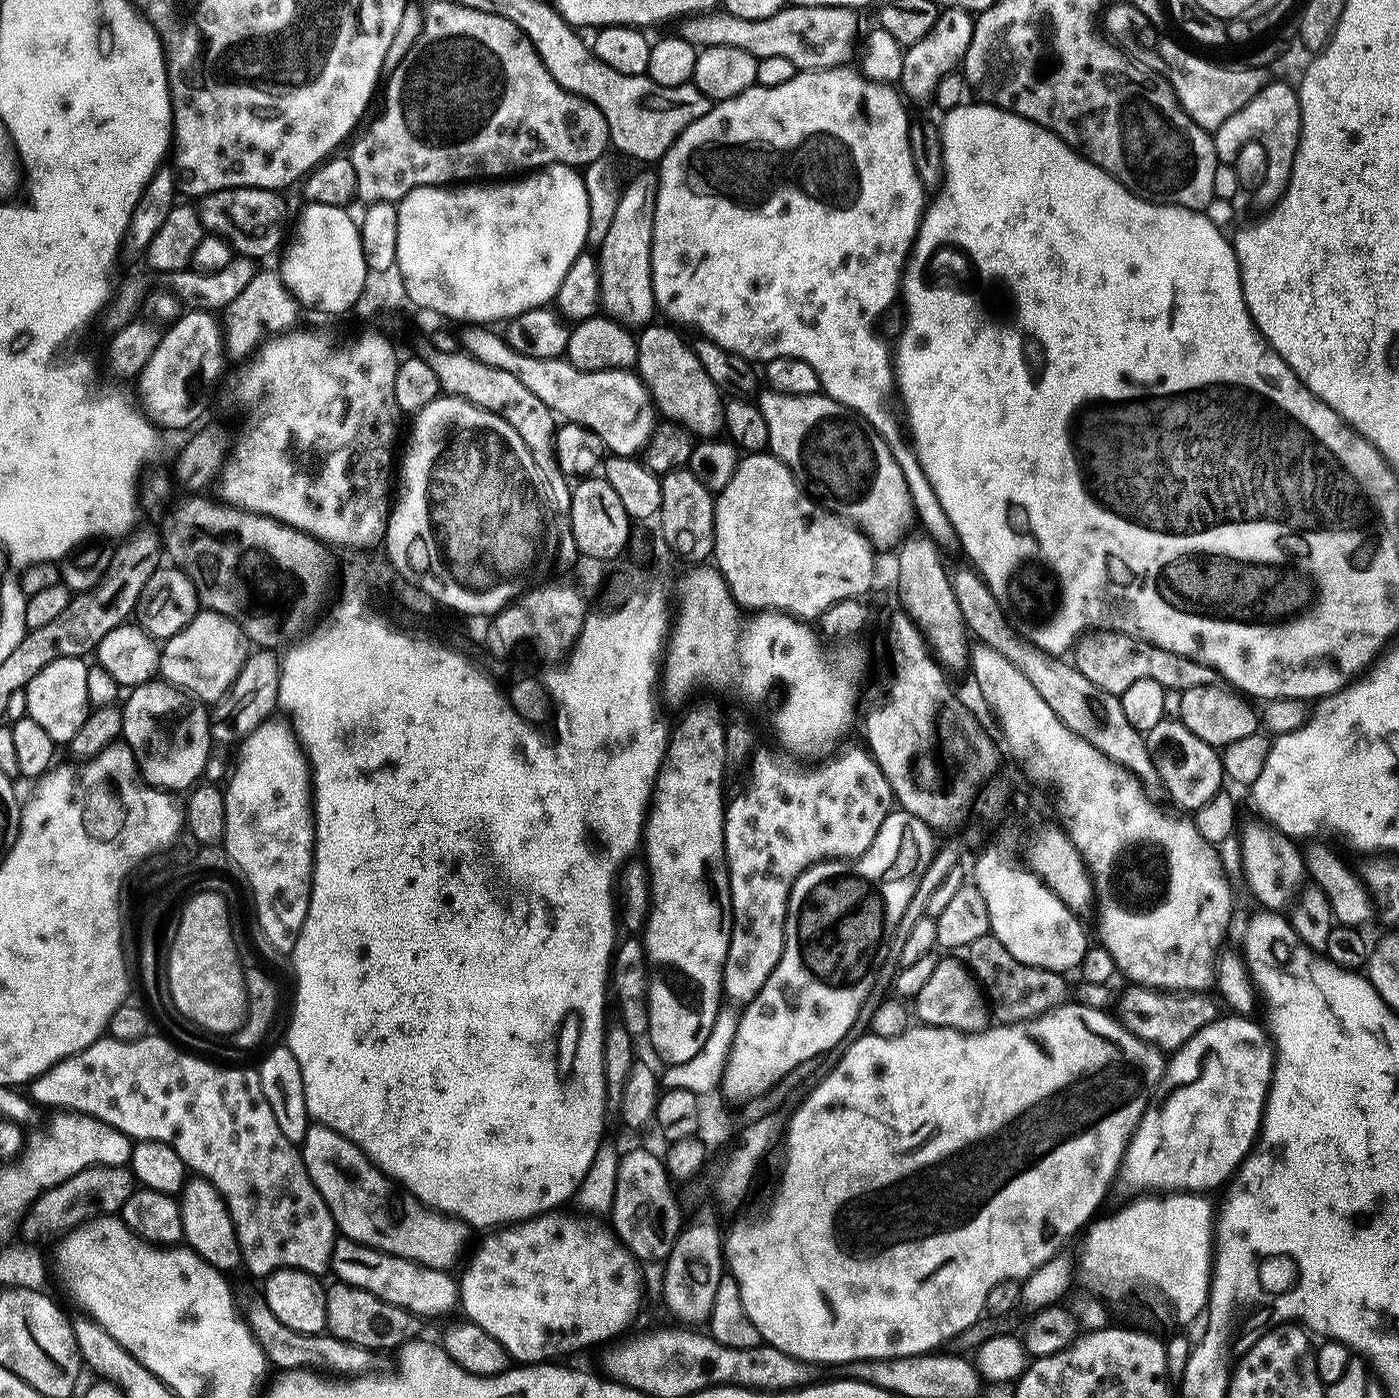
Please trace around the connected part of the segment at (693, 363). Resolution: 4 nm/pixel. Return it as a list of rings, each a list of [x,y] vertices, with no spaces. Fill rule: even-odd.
[[[652,322],[639,333],[635,367],[644,381],[659,415],[665,421],[682,424],[700,438],[712,438],[721,431],[724,422],[724,400],[721,389],[702,370],[691,343],[687,344],[672,328]]]

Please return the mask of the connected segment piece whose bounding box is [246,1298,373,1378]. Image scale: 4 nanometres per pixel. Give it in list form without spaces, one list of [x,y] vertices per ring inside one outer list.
[[[262,1298],[257,1299],[257,1304],[246,1312],[246,1319],[269,1363],[278,1370],[315,1370],[320,1374],[333,1372],[336,1375],[333,1377],[336,1378],[356,1378],[371,1369],[368,1367],[372,1364],[373,1353],[369,1349],[347,1344],[327,1334],[311,1336],[290,1330],[282,1326],[278,1318],[274,1318],[274,1310],[270,1310],[270,1306]]]

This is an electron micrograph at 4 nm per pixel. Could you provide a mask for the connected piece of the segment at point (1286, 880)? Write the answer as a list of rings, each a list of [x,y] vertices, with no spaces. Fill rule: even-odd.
[[[1269,827],[1248,828],[1244,832],[1244,838],[1240,842],[1240,862],[1244,866],[1244,878],[1249,888],[1260,902],[1260,908],[1264,910],[1284,910],[1284,907],[1296,896],[1296,891],[1306,883],[1304,857],[1301,849],[1296,849],[1291,839],[1283,833],[1271,830]]]

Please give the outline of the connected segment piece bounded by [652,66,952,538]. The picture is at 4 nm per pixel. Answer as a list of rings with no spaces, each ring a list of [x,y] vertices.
[[[846,67],[797,71],[796,76],[790,78],[790,82],[782,82],[782,86],[747,88],[734,98],[713,103],[711,110],[698,118],[698,122],[686,126],[684,133],[672,143],[670,150],[658,164],[660,185],[656,191],[652,227],[652,293],[657,309],[662,312],[664,310],[665,314],[674,320],[682,320],[690,327],[697,328],[703,339],[712,340],[718,346],[744,356],[747,360],[767,362],[779,356],[789,356],[802,358],[802,362],[810,362],[810,366],[814,366],[814,374],[818,374],[820,379],[823,395],[855,412],[888,443],[890,454],[894,454],[906,478],[911,507],[914,512],[916,510],[924,526],[923,531],[933,538],[940,538],[943,532],[952,532],[952,523],[946,510],[942,510],[942,502],[938,502],[938,494],[934,494],[934,486],[930,486],[930,478],[926,478],[920,460],[906,436],[904,441],[900,424],[888,405],[888,399],[894,396],[894,356],[890,348],[888,352],[887,342],[876,336],[876,323],[879,322],[880,315],[895,300],[897,303],[904,269],[912,246],[916,243],[916,234],[926,208],[926,189],[914,170],[914,158],[908,137],[910,119],[908,120],[908,112],[900,101],[901,93],[891,83],[876,83],[859,71],[851,72]]]

